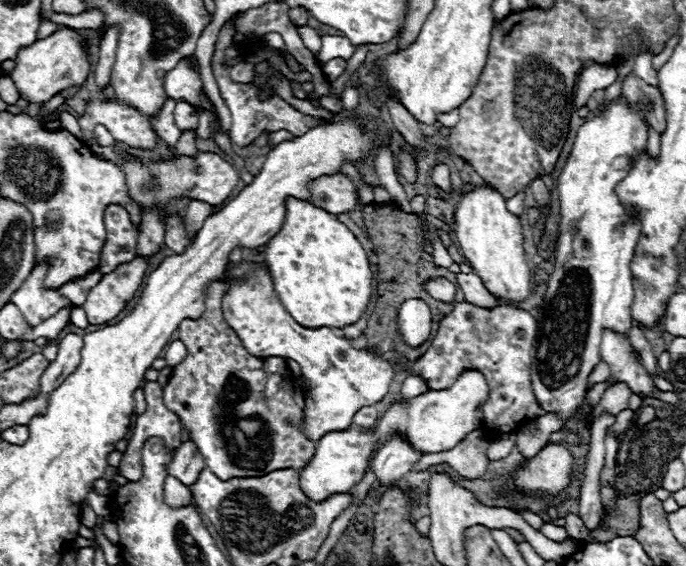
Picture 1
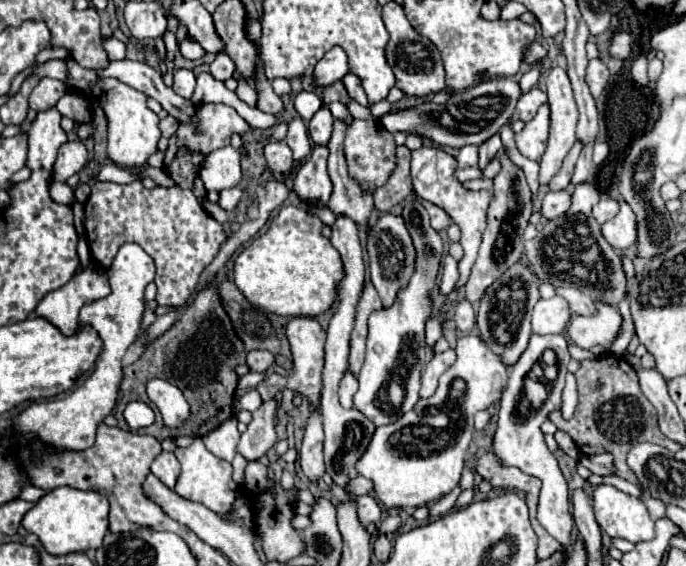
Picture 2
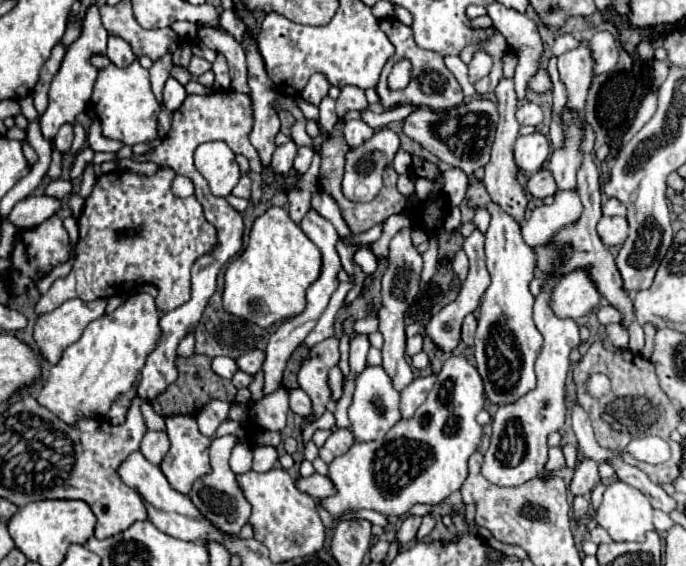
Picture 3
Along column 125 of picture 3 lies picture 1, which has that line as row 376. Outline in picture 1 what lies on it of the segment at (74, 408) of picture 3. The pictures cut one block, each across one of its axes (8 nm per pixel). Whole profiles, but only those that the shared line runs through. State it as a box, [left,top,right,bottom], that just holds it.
[220,262,394,440]

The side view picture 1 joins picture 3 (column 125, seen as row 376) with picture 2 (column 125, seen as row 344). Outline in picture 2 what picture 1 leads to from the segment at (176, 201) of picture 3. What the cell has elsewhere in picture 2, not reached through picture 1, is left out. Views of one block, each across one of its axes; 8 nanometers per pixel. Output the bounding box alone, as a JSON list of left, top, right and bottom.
[84,182,226,306]

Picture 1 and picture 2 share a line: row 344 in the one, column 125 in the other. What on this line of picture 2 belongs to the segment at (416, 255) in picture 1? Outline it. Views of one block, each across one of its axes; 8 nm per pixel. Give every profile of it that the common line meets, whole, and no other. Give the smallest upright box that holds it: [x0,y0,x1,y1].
[116,286,246,440]

